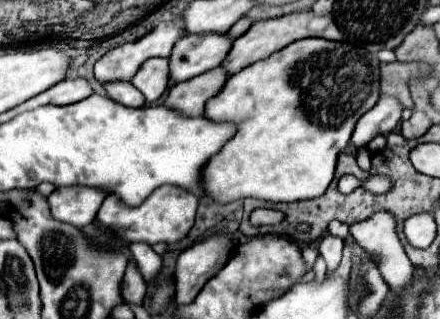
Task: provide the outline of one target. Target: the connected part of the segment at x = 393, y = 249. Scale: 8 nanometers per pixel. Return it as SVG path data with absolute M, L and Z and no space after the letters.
M375 213L363 223L349 227L355 241L379 261L379 271L391 289L403 289L411 283L413 265L403 251L395 233L395 219L391 213Z

